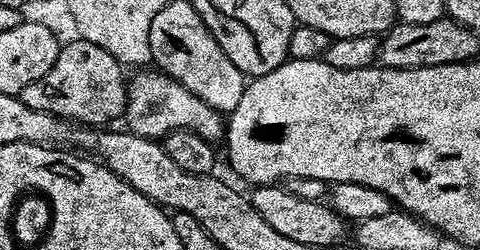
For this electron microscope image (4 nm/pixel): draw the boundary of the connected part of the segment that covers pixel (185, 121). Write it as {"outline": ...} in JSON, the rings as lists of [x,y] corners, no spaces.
{"outline":[[[142,70],[135,80],[129,81],[126,89],[126,111],[124,113],[125,127],[138,136],[161,138],[169,132],[181,128],[194,132],[200,138],[211,142],[218,142],[224,136],[224,116],[216,111],[208,102],[196,98],[196,94],[189,92],[180,82],[176,82],[165,72]]]}

